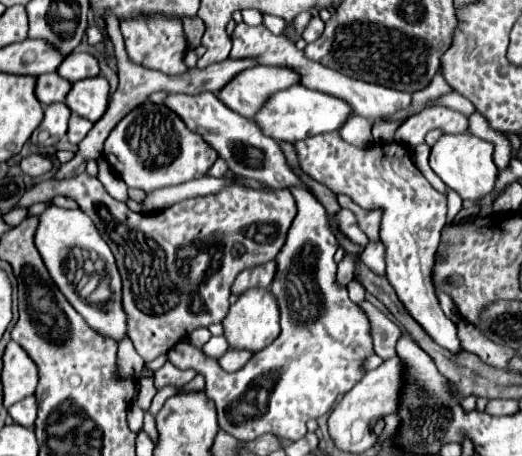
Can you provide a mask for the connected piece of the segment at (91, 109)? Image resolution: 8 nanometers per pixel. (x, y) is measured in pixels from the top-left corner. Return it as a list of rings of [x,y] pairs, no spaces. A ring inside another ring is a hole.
[[[91,77],[91,79],[83,79],[71,85],[71,91],[65,97],[67,107],[77,113],[79,117],[95,123],[101,119],[101,115],[107,109],[107,101],[109,101],[109,83],[107,79],[99,77]]]

